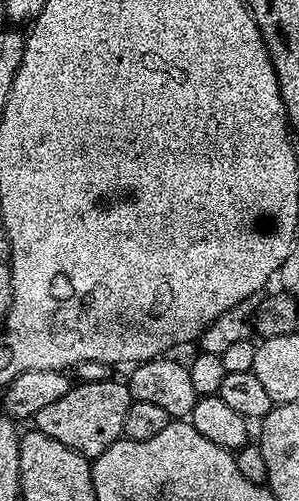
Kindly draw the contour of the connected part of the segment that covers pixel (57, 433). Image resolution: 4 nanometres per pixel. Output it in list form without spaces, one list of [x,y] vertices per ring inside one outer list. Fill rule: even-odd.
[[[121,380],[101,381],[100,383],[71,384],[68,395],[56,399],[49,407],[40,407],[40,411],[32,418],[33,428],[56,439],[56,443],[64,443],[81,457],[93,459],[99,457],[108,447],[112,447],[122,437],[124,419],[128,415],[128,407],[132,400],[129,384]]]

